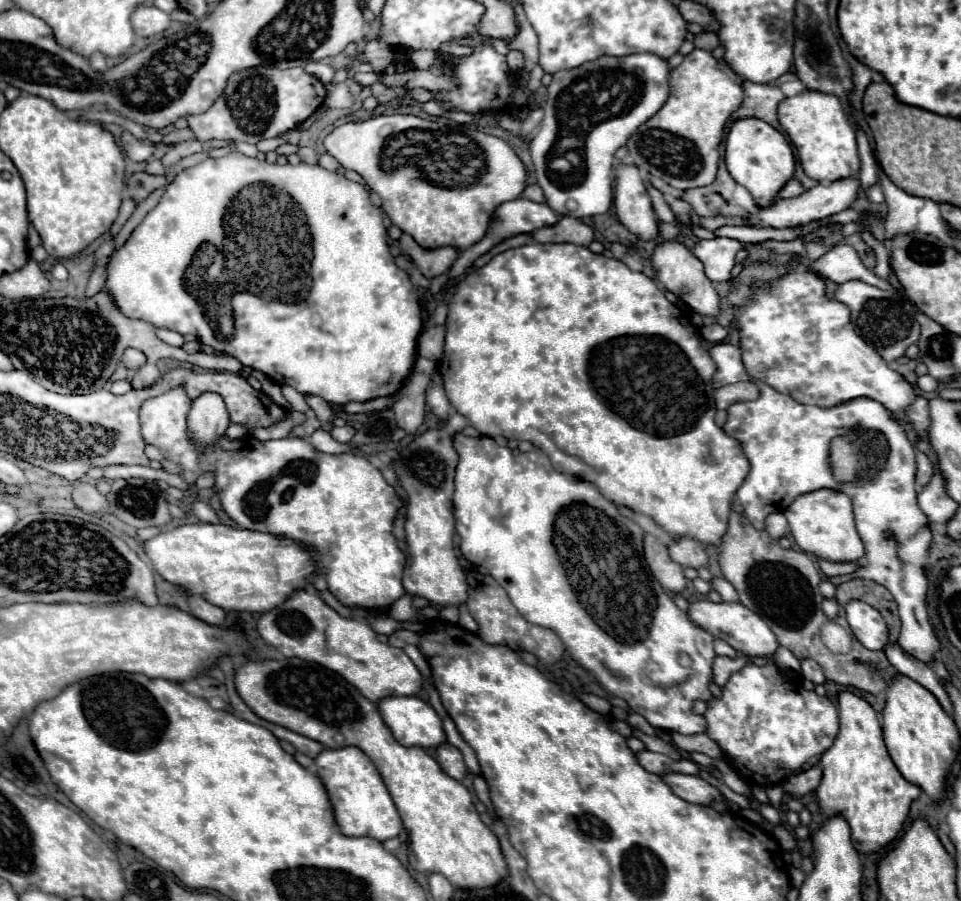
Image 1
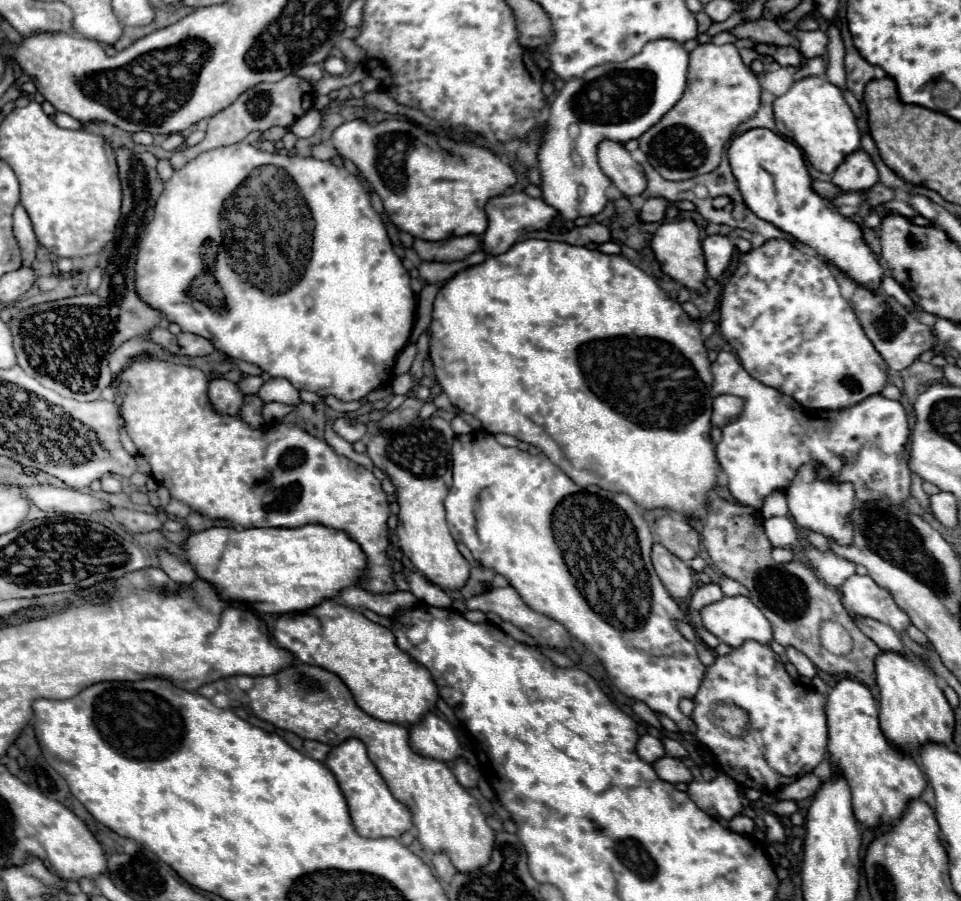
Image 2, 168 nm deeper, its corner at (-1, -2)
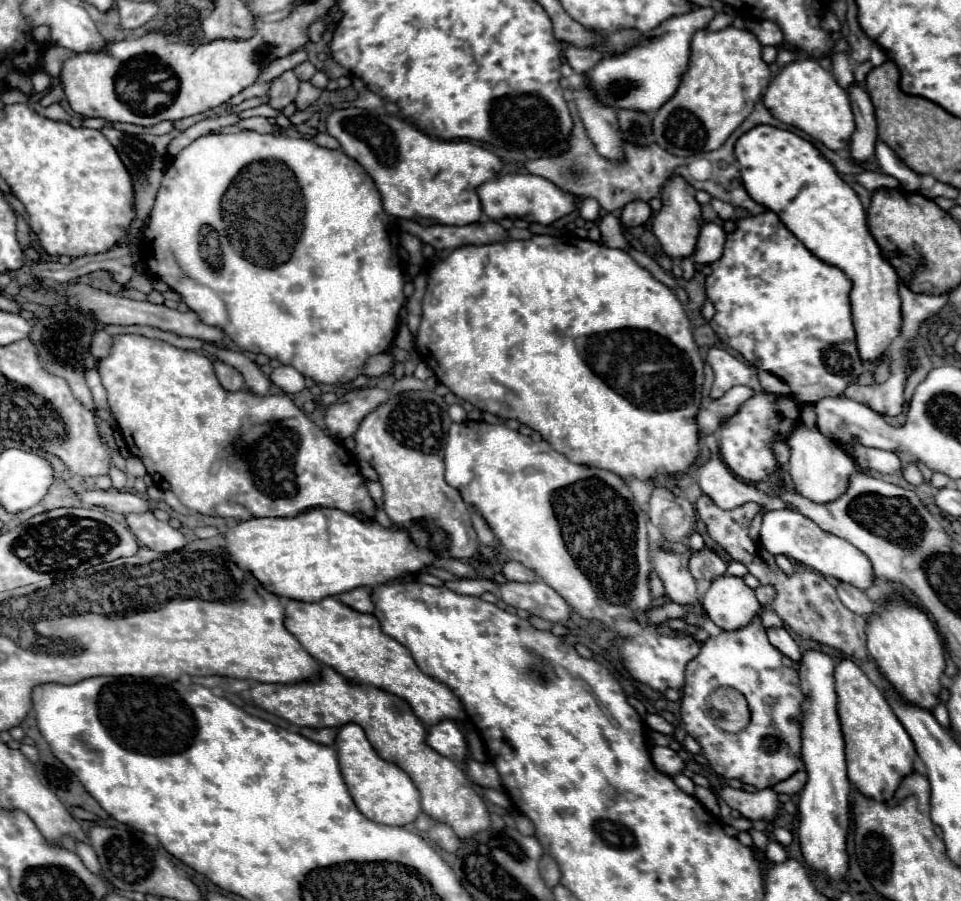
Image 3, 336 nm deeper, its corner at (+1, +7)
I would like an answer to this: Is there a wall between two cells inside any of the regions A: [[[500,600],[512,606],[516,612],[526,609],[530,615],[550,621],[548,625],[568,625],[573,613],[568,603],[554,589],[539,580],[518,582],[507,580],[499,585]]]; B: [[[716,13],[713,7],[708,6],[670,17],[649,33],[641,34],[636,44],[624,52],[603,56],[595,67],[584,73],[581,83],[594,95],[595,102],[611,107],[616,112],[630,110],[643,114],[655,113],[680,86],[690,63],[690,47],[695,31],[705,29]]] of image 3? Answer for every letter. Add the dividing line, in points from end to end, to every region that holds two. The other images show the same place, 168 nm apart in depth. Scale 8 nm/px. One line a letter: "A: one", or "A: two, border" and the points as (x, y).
A: one
B: one

